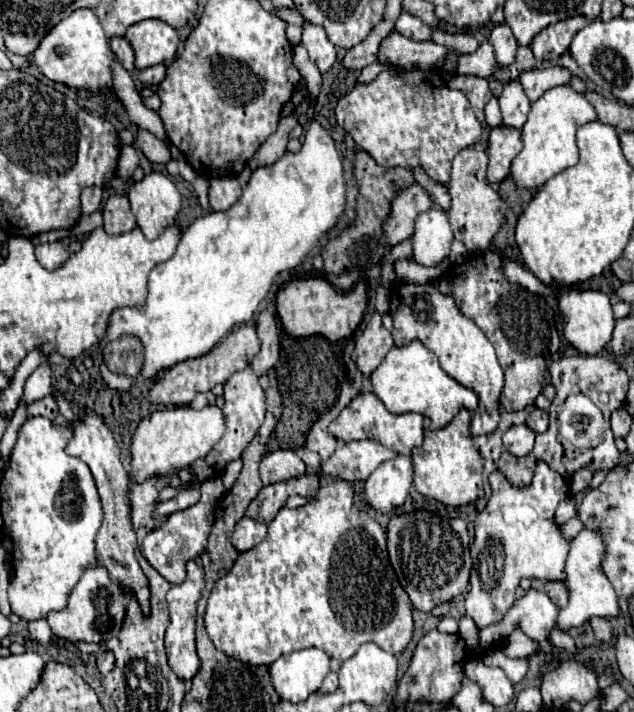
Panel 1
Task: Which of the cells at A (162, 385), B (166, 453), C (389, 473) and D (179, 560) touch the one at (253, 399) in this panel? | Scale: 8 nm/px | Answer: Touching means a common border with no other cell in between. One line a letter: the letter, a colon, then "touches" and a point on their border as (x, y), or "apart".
A: touches (234, 373)
B: touches (215, 443)
C: apart
D: touches (210, 477)

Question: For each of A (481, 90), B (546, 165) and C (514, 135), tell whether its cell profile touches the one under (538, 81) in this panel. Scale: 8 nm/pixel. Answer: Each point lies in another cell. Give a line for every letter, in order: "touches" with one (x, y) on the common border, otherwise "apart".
A: apart
B: touches (549, 89)
C: apart

